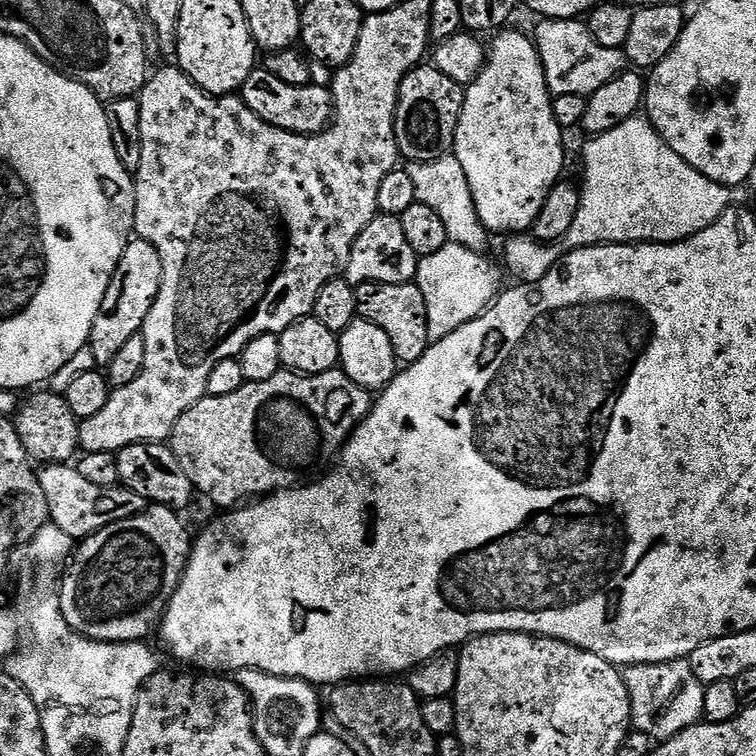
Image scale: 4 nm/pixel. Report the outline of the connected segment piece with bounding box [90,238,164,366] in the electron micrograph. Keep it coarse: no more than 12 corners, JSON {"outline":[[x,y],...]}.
{"outline":[[129,240],[94,318],[107,366],[141,335],[163,281],[160,250]]}

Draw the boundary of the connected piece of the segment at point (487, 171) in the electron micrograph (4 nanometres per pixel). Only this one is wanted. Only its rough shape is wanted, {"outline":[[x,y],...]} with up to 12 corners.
{"outline":[[501,31],[456,131],[480,224],[527,233],[565,129],[531,35]]}

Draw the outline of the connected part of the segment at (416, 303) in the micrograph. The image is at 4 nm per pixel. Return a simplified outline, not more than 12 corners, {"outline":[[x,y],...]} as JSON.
{"outline":[[414,282],[358,284],[356,315],[390,338],[401,365],[430,343]]}

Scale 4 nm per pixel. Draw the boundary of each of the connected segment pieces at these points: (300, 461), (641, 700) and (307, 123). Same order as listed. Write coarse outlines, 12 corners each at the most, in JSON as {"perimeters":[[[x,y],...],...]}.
{"perimeters":[[[343,370],[204,396],[170,447],[231,510],[319,477],[372,411]],[[687,658],[623,669],[632,728],[654,742],[704,720]],[[257,67],[242,89],[258,118],[314,136],[334,119],[334,92],[290,86]]]}

